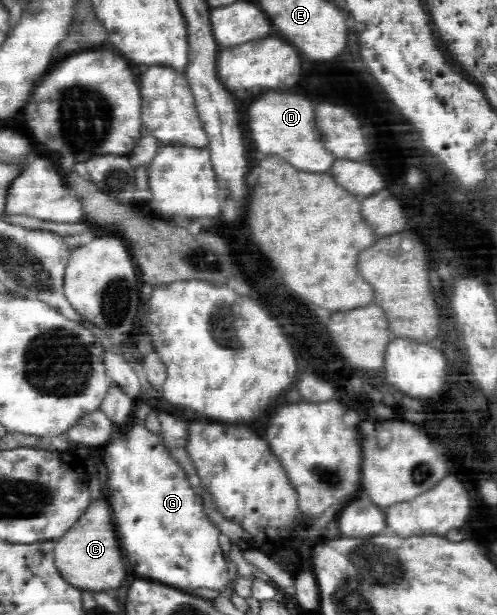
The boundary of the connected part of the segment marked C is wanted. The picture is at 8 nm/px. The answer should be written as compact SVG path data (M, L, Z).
M100 498L92 500L85 513L59 538L53 546L52 556L55 560L55 566L61 578L71 586L78 586L80 590L92 590L92 592L112 592L112 588L120 588L122 582L126 580L126 568L122 564L122 554L118 548L116 532L112 526L113 518L110 518L111 508L108 506L108 500Z

